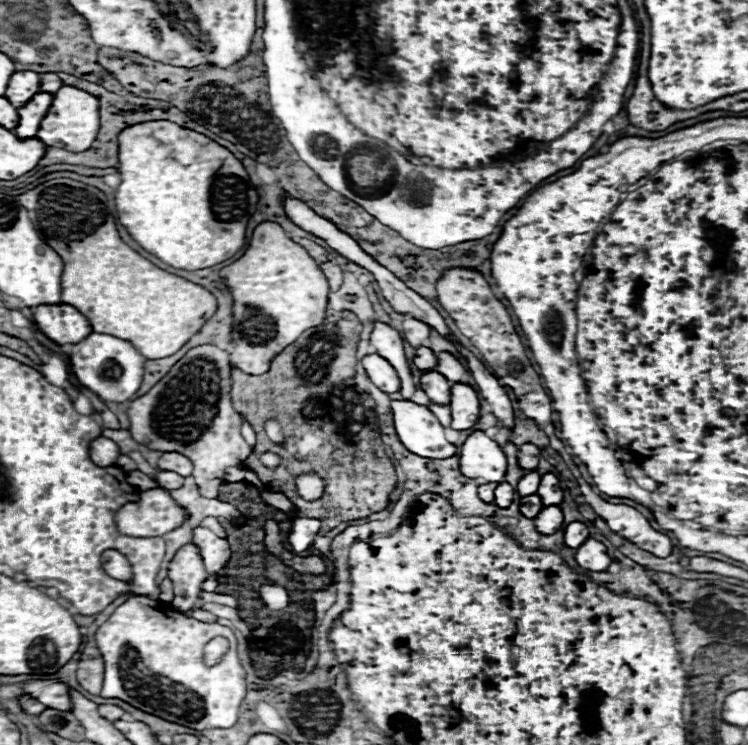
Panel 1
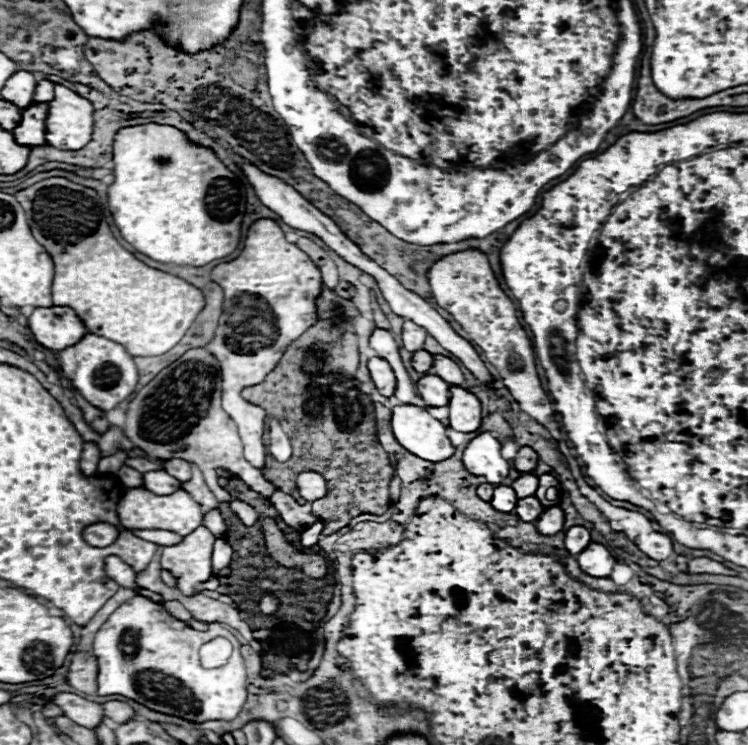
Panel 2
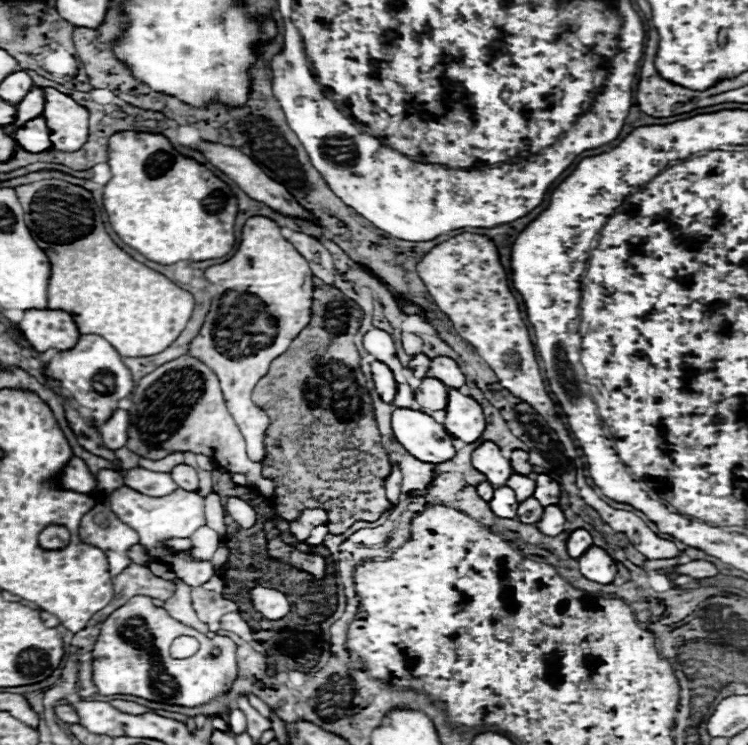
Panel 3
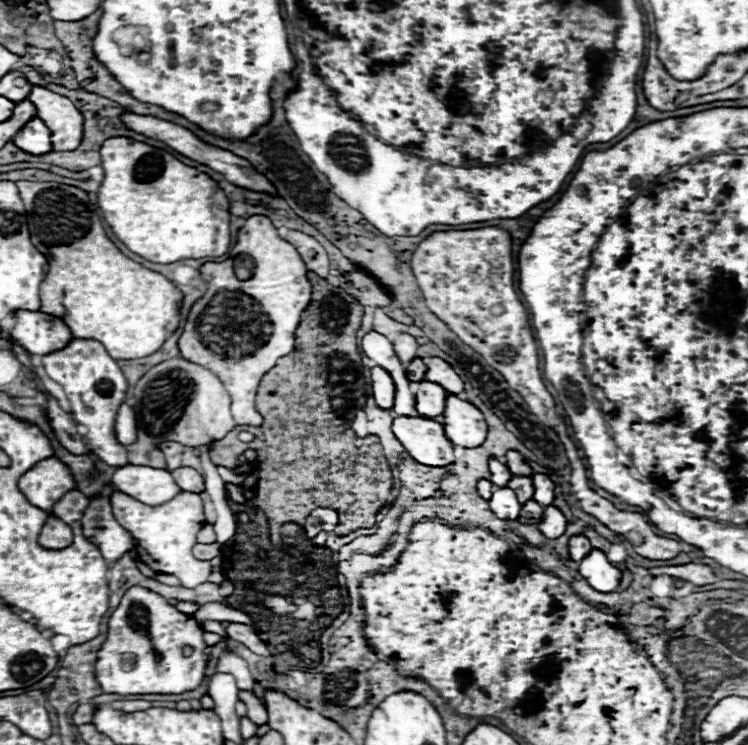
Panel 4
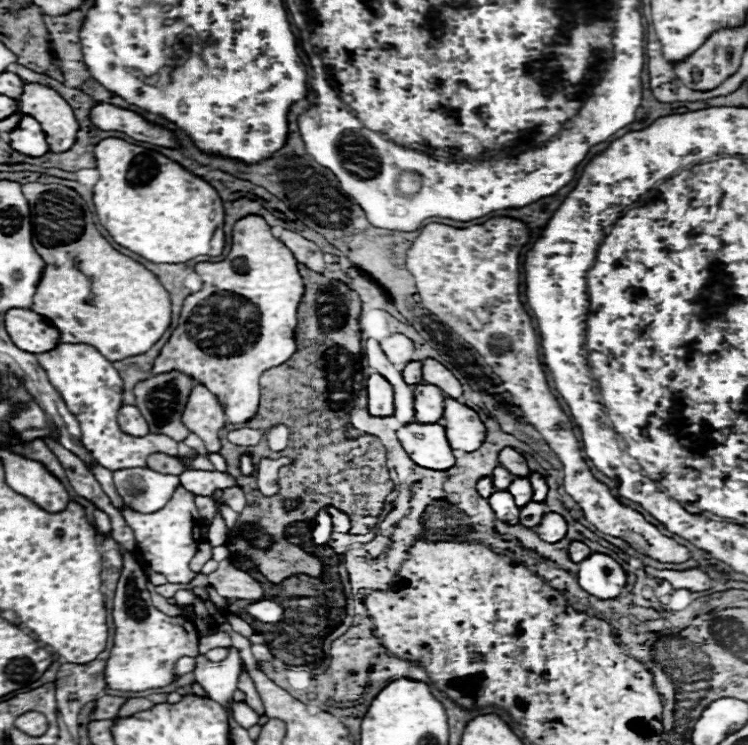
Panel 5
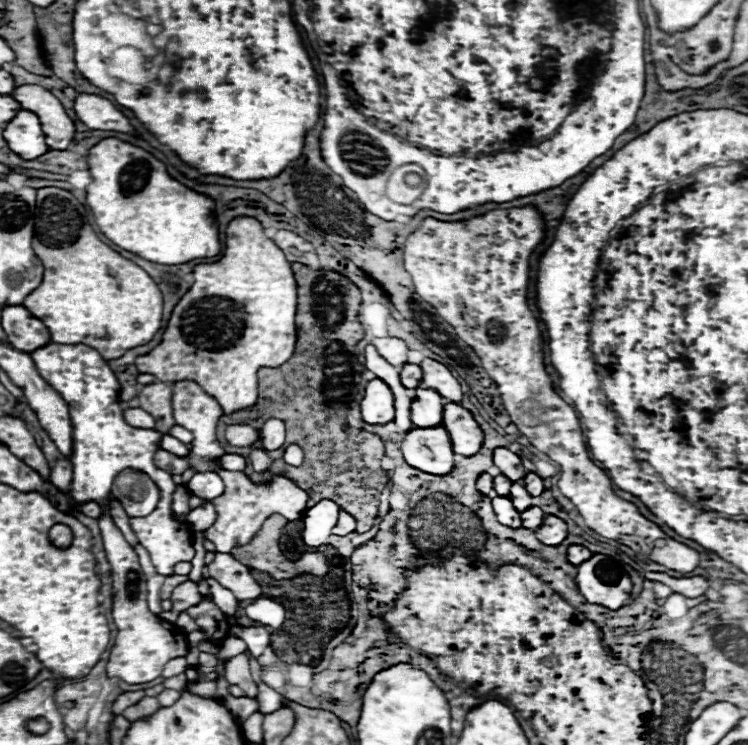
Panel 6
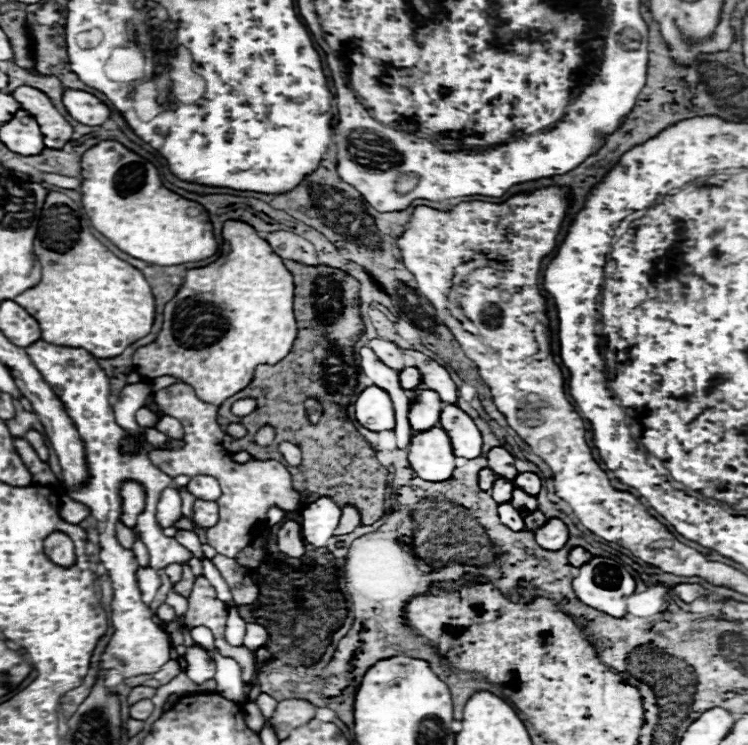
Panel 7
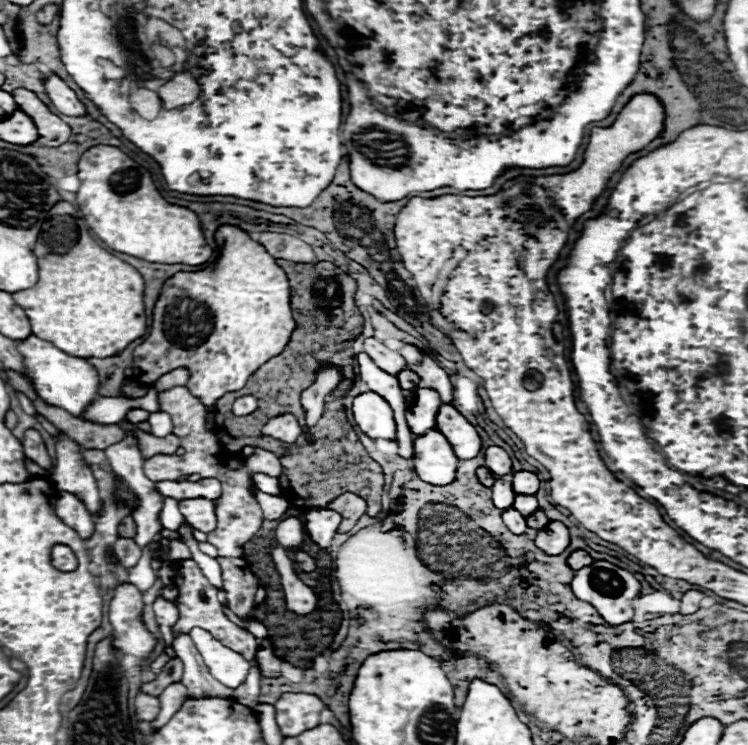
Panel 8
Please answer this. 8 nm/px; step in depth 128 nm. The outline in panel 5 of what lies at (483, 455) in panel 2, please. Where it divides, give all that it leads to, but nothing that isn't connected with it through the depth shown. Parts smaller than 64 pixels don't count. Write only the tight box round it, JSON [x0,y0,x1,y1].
[492,466,514,490]

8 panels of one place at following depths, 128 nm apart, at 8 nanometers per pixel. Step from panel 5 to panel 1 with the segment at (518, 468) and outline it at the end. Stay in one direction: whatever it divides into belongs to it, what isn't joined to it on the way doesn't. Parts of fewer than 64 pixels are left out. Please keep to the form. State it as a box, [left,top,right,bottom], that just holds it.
[518,444,540,470]

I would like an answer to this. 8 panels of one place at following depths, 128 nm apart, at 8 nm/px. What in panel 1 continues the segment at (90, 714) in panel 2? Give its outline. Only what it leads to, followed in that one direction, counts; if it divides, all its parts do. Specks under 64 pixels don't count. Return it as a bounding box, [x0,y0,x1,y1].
[18,680,70,710]

